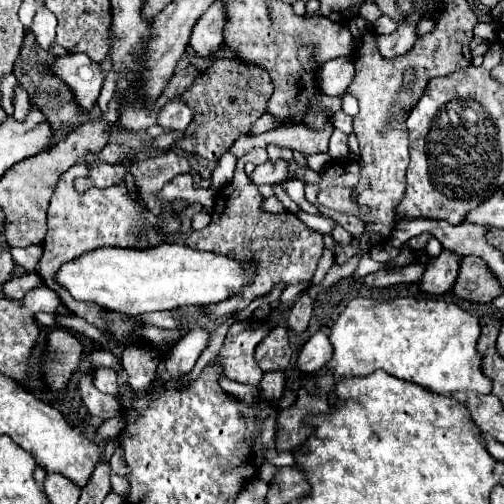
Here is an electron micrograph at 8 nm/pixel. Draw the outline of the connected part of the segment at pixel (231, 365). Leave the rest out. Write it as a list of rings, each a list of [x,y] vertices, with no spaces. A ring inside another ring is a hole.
[[[237,322],[229,328],[219,352],[223,358],[223,374],[229,380],[258,386],[264,373],[255,361],[255,348],[267,334],[269,328],[263,322]]]

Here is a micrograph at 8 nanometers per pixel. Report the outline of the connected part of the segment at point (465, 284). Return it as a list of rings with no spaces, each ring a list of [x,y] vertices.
[[[463,256],[453,292],[463,300],[489,304],[503,294],[497,276],[479,256]]]

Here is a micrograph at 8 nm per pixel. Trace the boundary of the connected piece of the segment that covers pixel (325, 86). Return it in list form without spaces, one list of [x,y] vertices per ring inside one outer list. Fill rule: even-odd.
[[[329,60],[321,66],[321,72],[317,74],[319,86],[329,96],[343,96],[347,86],[351,84],[355,74],[353,60]]]

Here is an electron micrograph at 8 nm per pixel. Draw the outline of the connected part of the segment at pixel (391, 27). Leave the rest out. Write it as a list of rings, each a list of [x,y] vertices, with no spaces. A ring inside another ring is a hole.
[[[382,15],[378,20],[375,21],[374,30],[377,34],[391,34],[402,25],[405,20],[398,22],[393,21],[386,15]]]

